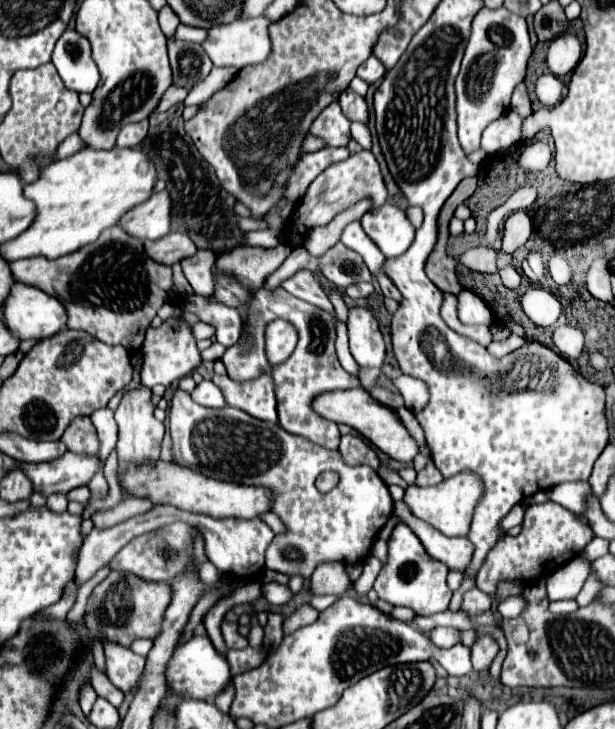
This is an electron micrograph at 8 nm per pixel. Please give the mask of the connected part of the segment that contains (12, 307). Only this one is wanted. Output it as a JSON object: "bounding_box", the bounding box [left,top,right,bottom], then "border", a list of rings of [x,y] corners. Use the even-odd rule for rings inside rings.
{"bounding_box":[3,281,67,341],"border":[[[17,281],[15,287],[11,289],[11,293],[5,301],[5,307],[3,307],[3,317],[5,317],[7,327],[13,331],[13,335],[17,335],[23,341],[33,339],[33,337],[51,337],[57,331],[67,327],[65,305],[55,295],[39,291],[33,285],[23,285],[21,281]]]}

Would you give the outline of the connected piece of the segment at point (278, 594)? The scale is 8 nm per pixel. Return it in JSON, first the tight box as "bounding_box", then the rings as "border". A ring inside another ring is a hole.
{"bounding_box":[262,581,293,605],"border":[[[275,581],[263,584],[262,589],[265,594],[265,599],[271,605],[285,605],[285,603],[289,603],[293,599],[293,593],[289,591],[289,587],[279,585]]]}

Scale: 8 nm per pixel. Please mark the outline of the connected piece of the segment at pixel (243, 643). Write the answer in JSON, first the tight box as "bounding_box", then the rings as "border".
{"bounding_box":[221,623,248,649],"border":[[[223,623],[221,631],[223,631],[223,639],[229,649],[244,649],[248,646],[247,638],[238,633],[237,623]]]}

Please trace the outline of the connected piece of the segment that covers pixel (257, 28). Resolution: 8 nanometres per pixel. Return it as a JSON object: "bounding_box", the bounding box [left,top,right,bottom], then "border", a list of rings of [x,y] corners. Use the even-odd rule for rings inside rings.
{"bounding_box":[203,17,271,69],"border":[[[251,17],[251,19],[239,19],[231,25],[217,25],[209,29],[209,37],[203,43],[205,53],[211,57],[215,67],[237,67],[243,69],[253,63],[267,61],[267,55],[271,55],[271,41],[267,35],[267,25],[263,17]]]}

